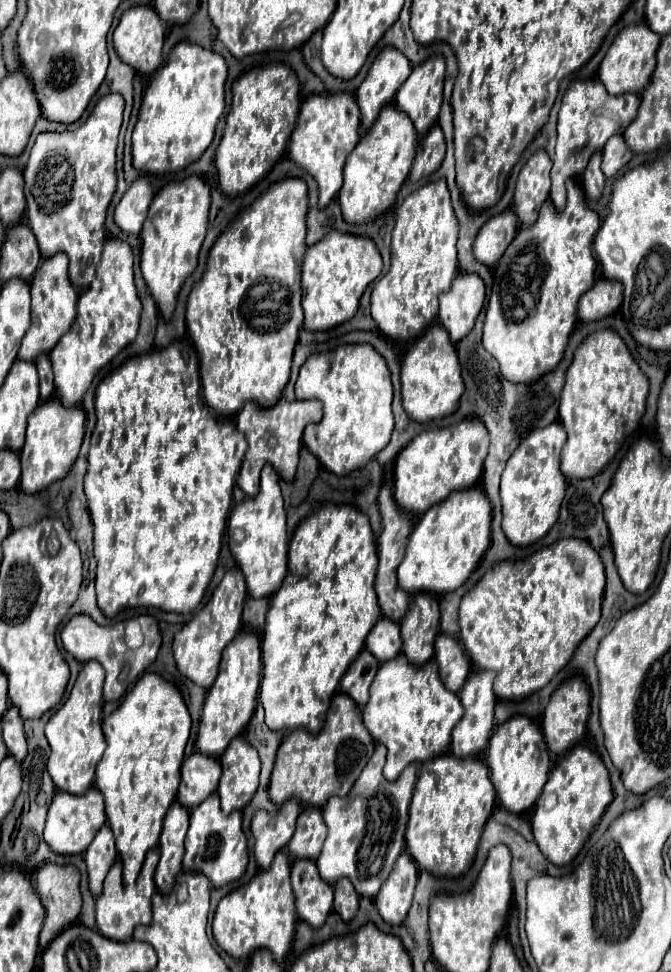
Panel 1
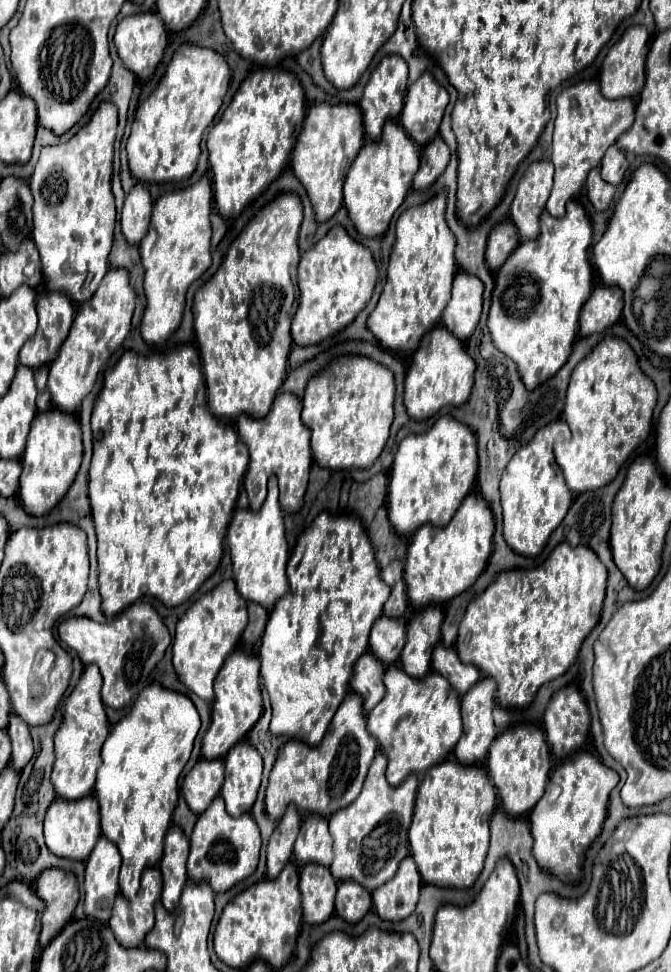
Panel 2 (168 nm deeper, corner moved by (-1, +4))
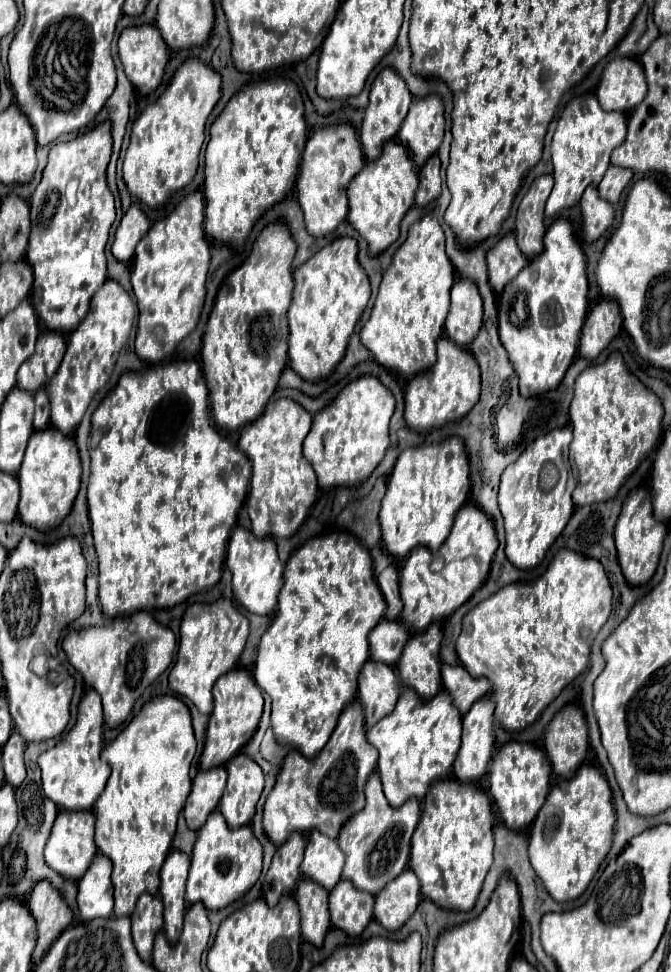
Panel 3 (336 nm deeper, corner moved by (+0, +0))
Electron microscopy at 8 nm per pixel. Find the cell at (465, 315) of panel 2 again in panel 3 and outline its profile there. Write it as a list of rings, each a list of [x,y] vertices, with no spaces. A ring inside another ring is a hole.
[[[458,279],[452,285],[452,307],[446,317],[448,339],[468,347],[482,325],[482,297],[470,279]]]

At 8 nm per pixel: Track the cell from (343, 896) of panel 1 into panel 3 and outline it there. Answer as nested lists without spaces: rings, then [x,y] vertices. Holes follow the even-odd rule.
[[[340,881],[334,891],[330,891],[330,921],[336,929],[344,931],[350,937],[360,935],[366,925],[374,919],[374,895],[372,893],[360,893],[352,881]]]

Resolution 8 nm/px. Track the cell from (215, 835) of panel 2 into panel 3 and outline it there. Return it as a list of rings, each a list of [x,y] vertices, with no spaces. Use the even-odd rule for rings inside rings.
[[[214,811],[212,817],[208,817],[208,821],[204,823],[204,827],[198,831],[198,839],[192,853],[190,877],[186,885],[186,899],[190,905],[202,903],[208,911],[220,911],[240,899],[244,893],[248,893],[250,887],[258,881],[260,871],[262,845],[254,837],[252,829],[246,825],[232,831],[220,811]]]

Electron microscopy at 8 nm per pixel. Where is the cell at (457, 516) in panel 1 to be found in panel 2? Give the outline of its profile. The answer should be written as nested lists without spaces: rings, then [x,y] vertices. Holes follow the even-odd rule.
[[[469,493],[445,527],[431,523],[419,527],[409,541],[405,559],[405,583],[409,601],[419,609],[427,605],[443,605],[469,589],[485,569],[491,553],[493,531],[493,513],[479,493]]]

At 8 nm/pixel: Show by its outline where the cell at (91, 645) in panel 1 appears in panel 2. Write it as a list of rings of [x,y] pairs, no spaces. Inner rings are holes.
[[[136,603],[107,623],[99,623],[89,617],[69,617],[59,625],[59,639],[77,651],[85,665],[95,663],[103,675],[103,703],[121,709],[125,707],[149,681],[151,671],[163,659],[171,637],[162,618],[148,603]]]

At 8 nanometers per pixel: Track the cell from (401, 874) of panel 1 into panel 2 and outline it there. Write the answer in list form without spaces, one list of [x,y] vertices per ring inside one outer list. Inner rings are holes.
[[[405,857],[395,877],[381,885],[381,889],[373,891],[373,909],[381,919],[401,921],[409,917],[419,901],[419,889],[423,881],[417,873],[417,865],[413,857]]]

